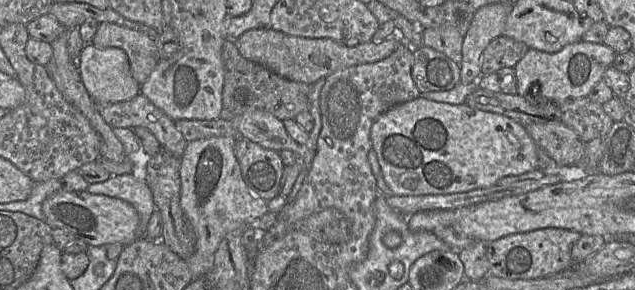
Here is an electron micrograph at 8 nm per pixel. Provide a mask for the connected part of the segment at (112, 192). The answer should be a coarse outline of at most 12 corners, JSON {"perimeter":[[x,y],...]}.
{"perimeter":[[133,174],[90,184],[86,191],[130,203],[145,237],[156,208],[152,191]]}

